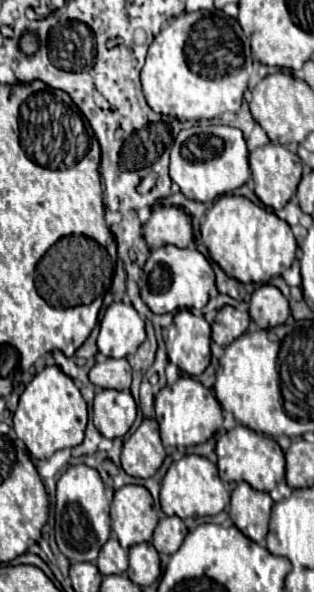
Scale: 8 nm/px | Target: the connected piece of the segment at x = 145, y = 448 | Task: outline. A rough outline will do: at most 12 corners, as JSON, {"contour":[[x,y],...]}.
{"contour":[[156,420],[124,442],[122,468],[152,478],[164,462]]}

